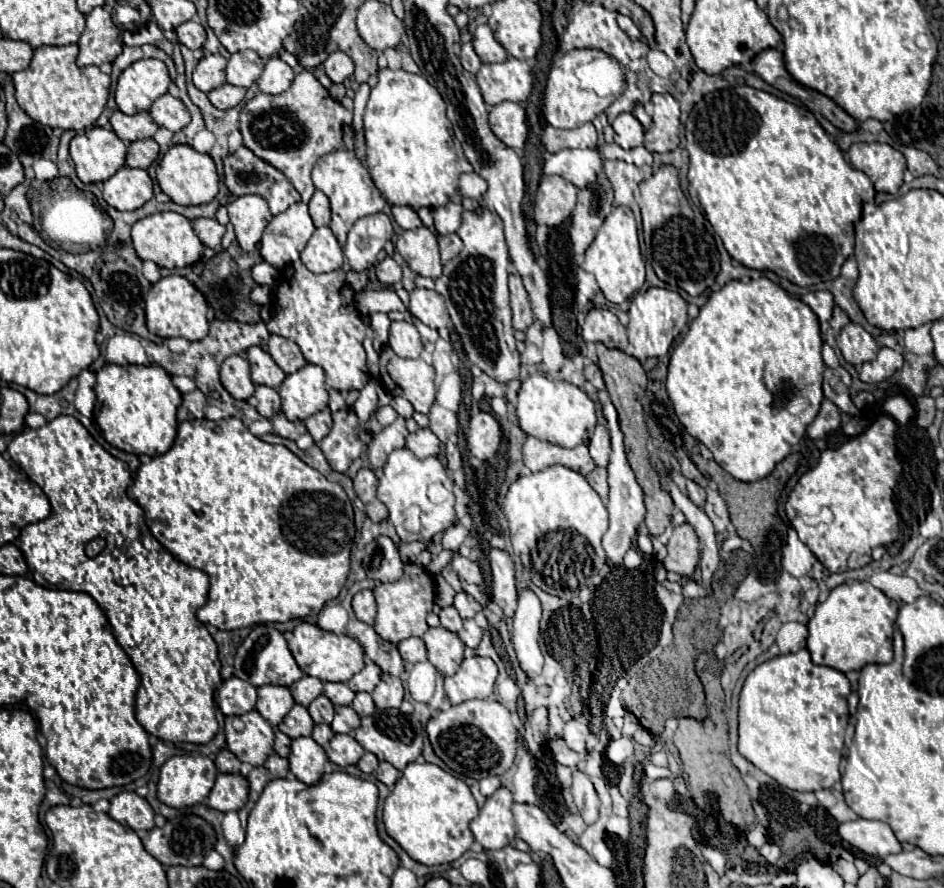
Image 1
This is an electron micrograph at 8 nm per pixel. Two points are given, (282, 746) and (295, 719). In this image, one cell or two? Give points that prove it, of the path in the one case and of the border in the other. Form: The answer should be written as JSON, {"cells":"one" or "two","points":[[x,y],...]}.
{"cells":"two","points":[[276,729],[281,731],[281,733],[285,733],[285,735],[287,735],[287,737],[290,737],[292,740]]}

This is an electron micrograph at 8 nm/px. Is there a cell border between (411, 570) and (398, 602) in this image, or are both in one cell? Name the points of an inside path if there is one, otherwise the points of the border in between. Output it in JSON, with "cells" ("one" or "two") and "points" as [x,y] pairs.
{"cells":"one","points":[[404,591]]}

